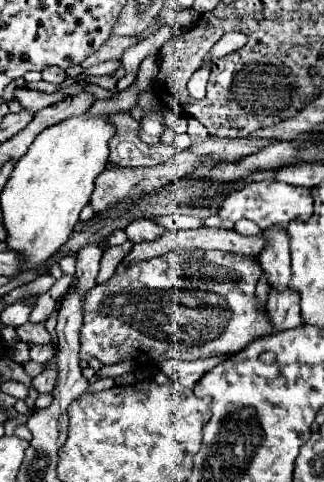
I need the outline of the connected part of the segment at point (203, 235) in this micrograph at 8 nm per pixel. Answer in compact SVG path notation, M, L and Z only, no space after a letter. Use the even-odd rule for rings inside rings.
M197 228L197 230L177 230L177 232L167 232L163 236L159 236L157 240L151 240L151 242L141 242L141 244L135 244L133 250L125 256L125 260L121 264L129 266L133 262L143 262L143 260L149 260L149 258L157 258L161 254L167 254L171 250L227 250L227 252L235 252L235 254L245 254L245 256L259 256L261 248L263 248L263 238L261 234L253 236L253 238L247 238L247 236L241 236L237 234L235 230L225 230L225 228Z

